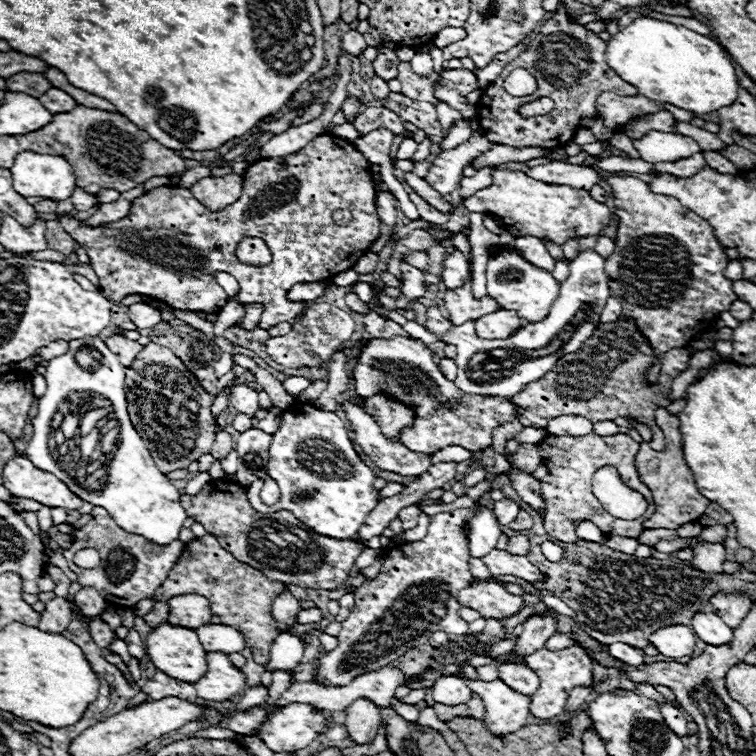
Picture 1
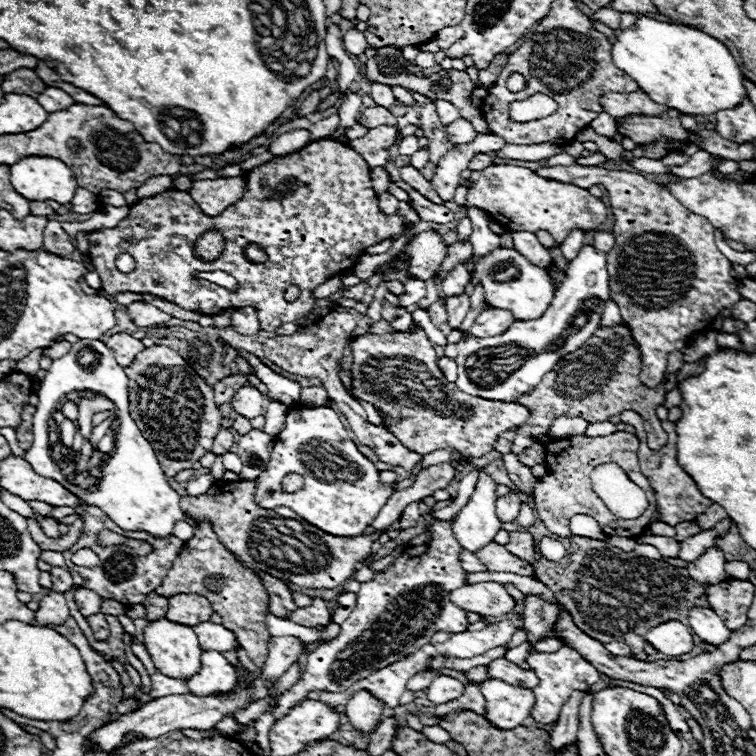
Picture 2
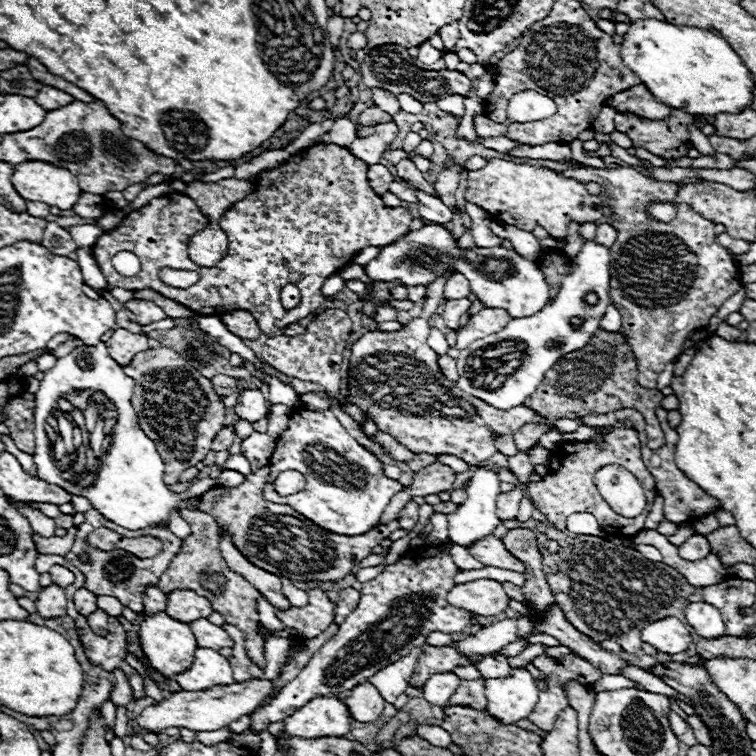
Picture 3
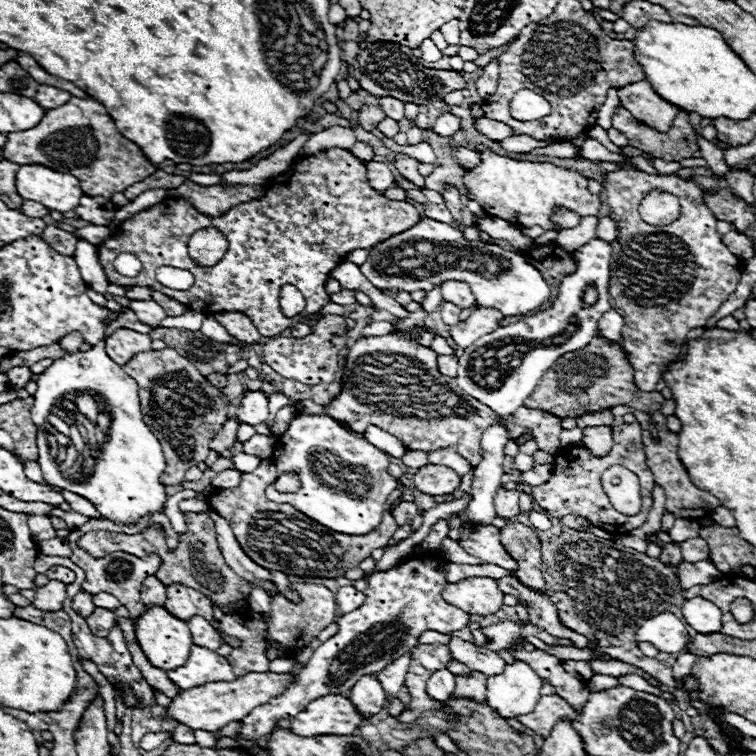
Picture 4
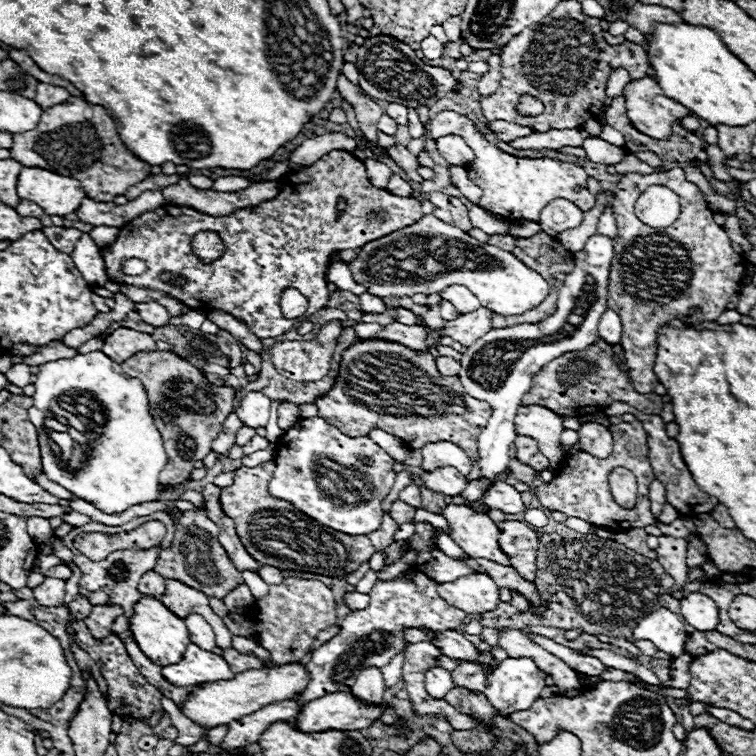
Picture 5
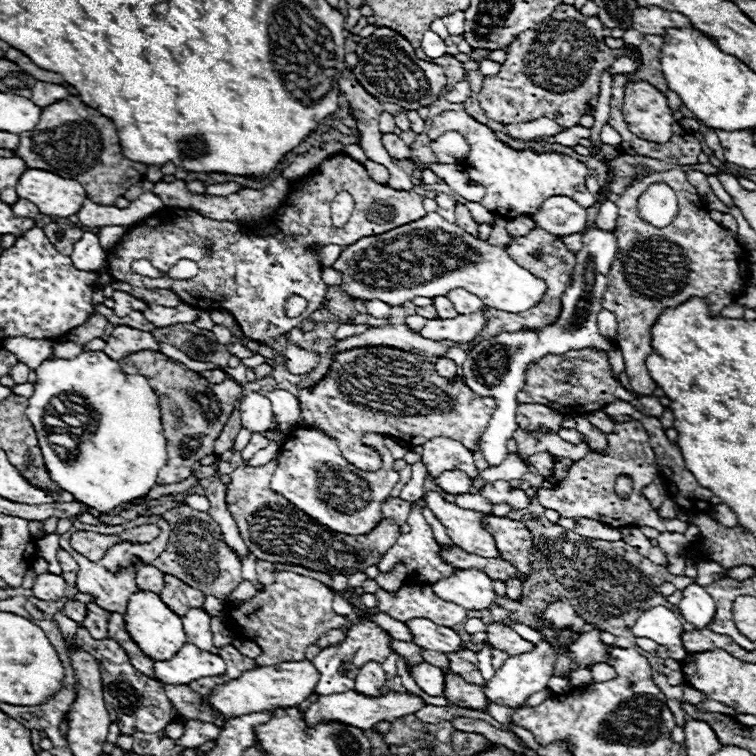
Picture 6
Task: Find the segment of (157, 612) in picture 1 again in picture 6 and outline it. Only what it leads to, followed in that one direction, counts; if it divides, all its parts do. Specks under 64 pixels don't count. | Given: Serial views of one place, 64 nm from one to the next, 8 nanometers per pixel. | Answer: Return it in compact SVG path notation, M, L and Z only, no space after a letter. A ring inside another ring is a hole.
M136 562L136 584L140 590L152 590L156 594L160 594L160 590L164 588L164 580L162 580L162 572L156 570L152 564L144 564L144 562Z

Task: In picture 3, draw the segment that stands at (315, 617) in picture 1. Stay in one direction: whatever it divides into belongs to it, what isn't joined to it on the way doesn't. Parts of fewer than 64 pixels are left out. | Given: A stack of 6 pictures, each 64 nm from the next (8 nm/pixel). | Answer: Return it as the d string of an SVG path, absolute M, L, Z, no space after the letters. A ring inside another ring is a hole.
M310 588L306 592L308 592L306 606L276 610L276 618L284 624L284 630L276 632L274 636L296 642L300 642L300 638L312 640L334 622L334 602L328 598L328 594L320 588ZM292 630L298 630L298 634L294 636Z

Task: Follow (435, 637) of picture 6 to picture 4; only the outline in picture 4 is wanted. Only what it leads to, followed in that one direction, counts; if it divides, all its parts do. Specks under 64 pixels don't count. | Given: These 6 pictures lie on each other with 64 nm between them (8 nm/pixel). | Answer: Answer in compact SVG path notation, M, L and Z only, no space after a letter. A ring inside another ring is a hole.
M452 636L446 646L450 648L450 654L454 660L464 662L468 668L478 670L486 676L494 676L494 674L500 674L504 670L504 660L492 650L478 648L470 642L464 642L458 636Z

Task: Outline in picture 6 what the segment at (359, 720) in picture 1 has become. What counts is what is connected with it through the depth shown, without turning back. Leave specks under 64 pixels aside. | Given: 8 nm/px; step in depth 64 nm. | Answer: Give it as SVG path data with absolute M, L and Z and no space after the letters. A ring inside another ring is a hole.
M366 662L360 668L360 674L356 678L356 692L362 692L366 696L378 696L382 692L382 686L386 682L386 674L382 670L380 662Z

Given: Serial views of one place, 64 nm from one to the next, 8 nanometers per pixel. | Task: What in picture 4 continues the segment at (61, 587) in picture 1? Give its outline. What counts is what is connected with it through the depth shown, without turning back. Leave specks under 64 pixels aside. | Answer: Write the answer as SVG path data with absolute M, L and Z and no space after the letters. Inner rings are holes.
M52 566L47 572L46 575L52 580L59 580L64 582L64 584L70 584L75 578L74 572L64 566Z

